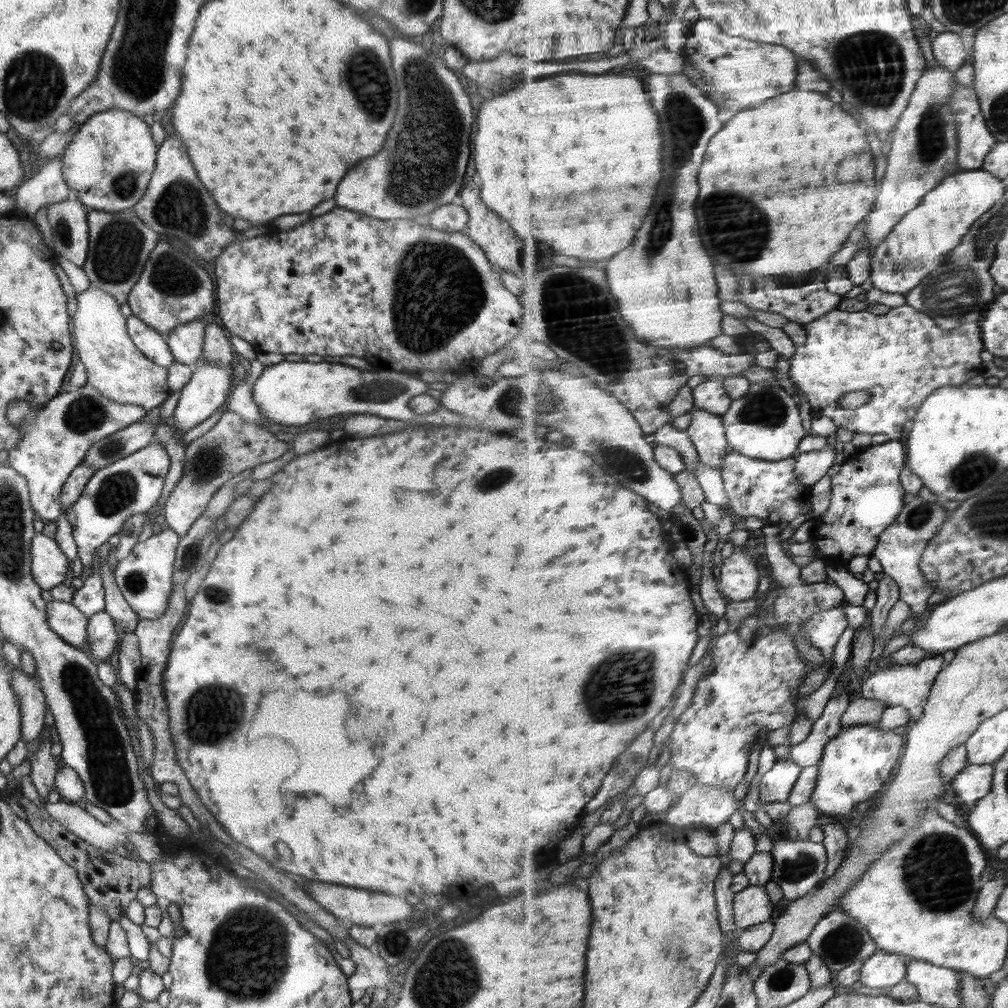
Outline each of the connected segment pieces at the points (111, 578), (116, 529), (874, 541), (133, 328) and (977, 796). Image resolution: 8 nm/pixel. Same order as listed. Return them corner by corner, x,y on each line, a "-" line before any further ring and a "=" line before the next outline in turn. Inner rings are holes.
111,560
102,561
97,570
105,590
104,612
115,624
122,624
125,632
133,632
140,618
130,609
128,601
123,597
123,592
120,592
116,584
113,562
=
150,443
100,470
95,471
84,462
79,464
62,488
64,514
55,520
57,532
53,539
69,562
79,556
84,567
90,566
99,547
118,534
128,518
156,507
169,466
169,454
162,443
=
889,440
879,445
858,451
842,466
841,471
833,477
832,499
829,509
821,516
824,524
816,532
815,544
826,556
826,563
845,565
856,556
873,556
885,534
907,506
904,496
908,493
900,482
900,474
906,466
906,446
900,440
=
130,315
127,318
126,328
128,336
133,340
136,348
142,352
148,360
168,368
175,361
167,339
157,330
150,328
137,316
=
994,763
970,764
953,780
953,790
968,806
975,806
993,791
995,772

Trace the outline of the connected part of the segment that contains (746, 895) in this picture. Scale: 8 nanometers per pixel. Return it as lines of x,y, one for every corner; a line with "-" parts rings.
750,885
737,894
735,916
740,930
768,922
774,914
775,905
764,886

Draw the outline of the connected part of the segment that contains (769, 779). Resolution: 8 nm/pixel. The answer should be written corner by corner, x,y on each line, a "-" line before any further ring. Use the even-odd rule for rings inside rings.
790,758
779,760
776,766
763,776
761,782
763,804
788,802
803,771
803,766

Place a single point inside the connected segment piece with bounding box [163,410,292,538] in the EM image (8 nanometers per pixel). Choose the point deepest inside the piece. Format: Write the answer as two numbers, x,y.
233,445

